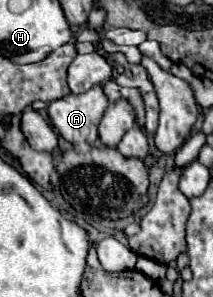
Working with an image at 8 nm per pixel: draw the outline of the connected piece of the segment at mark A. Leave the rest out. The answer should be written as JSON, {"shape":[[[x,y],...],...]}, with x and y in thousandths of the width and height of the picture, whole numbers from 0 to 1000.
{"shape":[[[479,286],[404,313],[319,313],[225,354],[225,394],[254,434],[329,481],[441,481],[460,468],[460,414],[507,367]]]}

